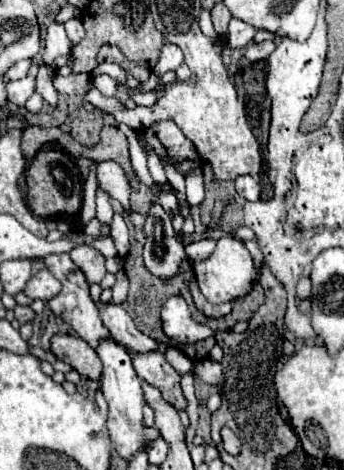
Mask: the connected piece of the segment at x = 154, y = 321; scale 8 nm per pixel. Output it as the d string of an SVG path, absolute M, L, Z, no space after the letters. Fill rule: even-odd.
M129 223L129 229L131 229L131 251L125 255L125 267L123 267L123 269L125 269L127 277L129 277L131 287L129 287L129 297L127 297L127 301L123 303L123 309L133 317L133 323L135 323L135 325L139 327L139 331L143 331L147 337L157 339L157 341L171 343L171 341L167 339L167 335L163 335L159 311L161 311L161 305L167 301L167 297L181 295L181 297L189 299L189 287L187 287L187 283L189 283L189 279L191 279L191 267L189 267L189 263L185 263L185 265L183 265L185 271L179 273L177 277L169 279L167 283L161 281L159 277L151 275L151 273L145 269L145 265L143 265L143 245L141 245L139 241L135 241L135 237L133 237L133 235L135 235L135 229L131 227L131 223Z

